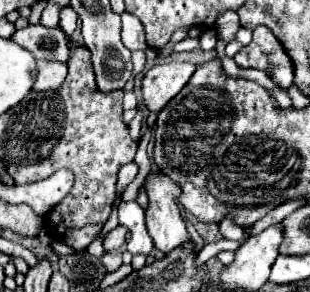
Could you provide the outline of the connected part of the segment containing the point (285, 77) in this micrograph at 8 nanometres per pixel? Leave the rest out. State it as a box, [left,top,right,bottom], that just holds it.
[234,26,294,88]

